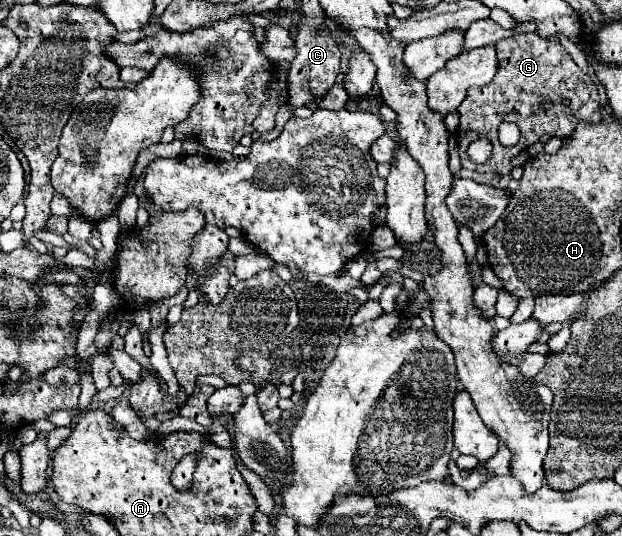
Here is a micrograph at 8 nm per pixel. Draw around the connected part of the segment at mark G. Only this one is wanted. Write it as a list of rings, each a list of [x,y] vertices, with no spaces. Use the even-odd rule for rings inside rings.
[[[537,33],[513,35],[509,39],[497,41],[493,47],[499,59],[499,67],[493,81],[485,87],[469,89],[465,101],[457,109],[461,117],[457,129],[457,145],[463,167],[475,169],[479,173],[499,171],[501,175],[505,175],[509,159],[519,155],[529,145],[537,143],[541,135],[547,133],[549,137],[565,139],[575,133],[579,121],[601,121],[599,95],[595,83],[575,65],[575,61],[563,49],[557,37],[541,39]],[[503,121],[513,121],[521,131],[521,139],[513,147],[503,147],[497,139],[497,127]],[[479,137],[487,137],[493,143],[493,157],[483,165],[465,159],[467,145]]]

